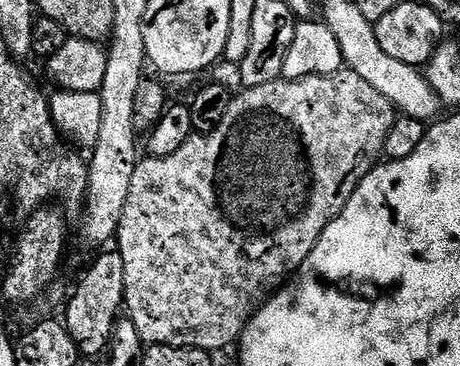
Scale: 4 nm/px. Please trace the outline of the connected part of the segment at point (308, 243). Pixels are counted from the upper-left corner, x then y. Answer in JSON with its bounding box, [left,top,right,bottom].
[115,70,395,350]

